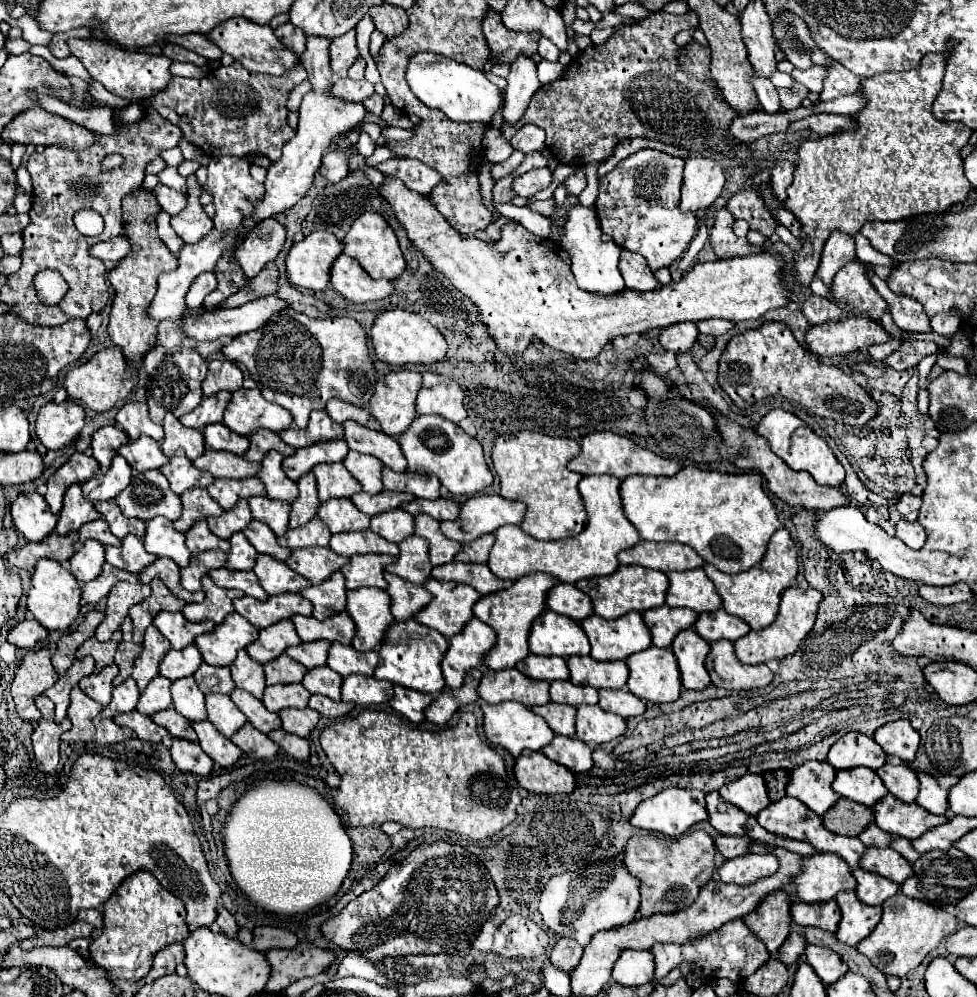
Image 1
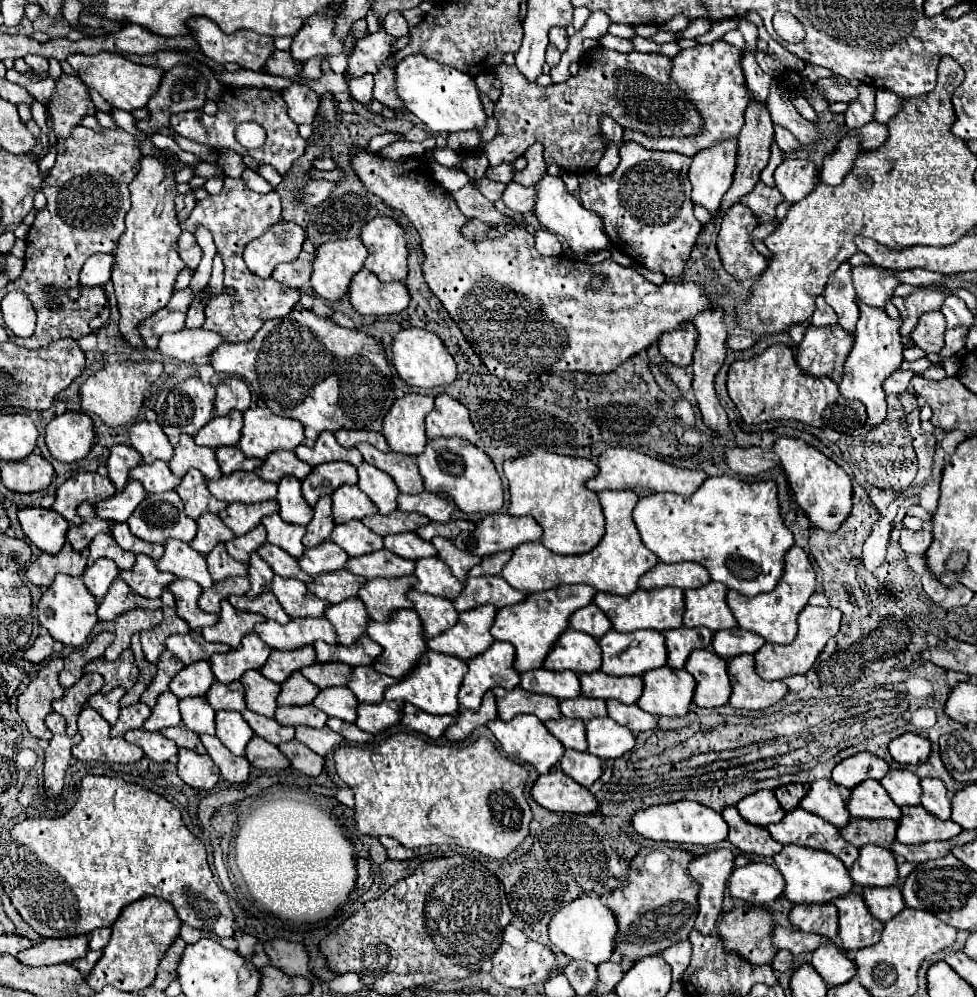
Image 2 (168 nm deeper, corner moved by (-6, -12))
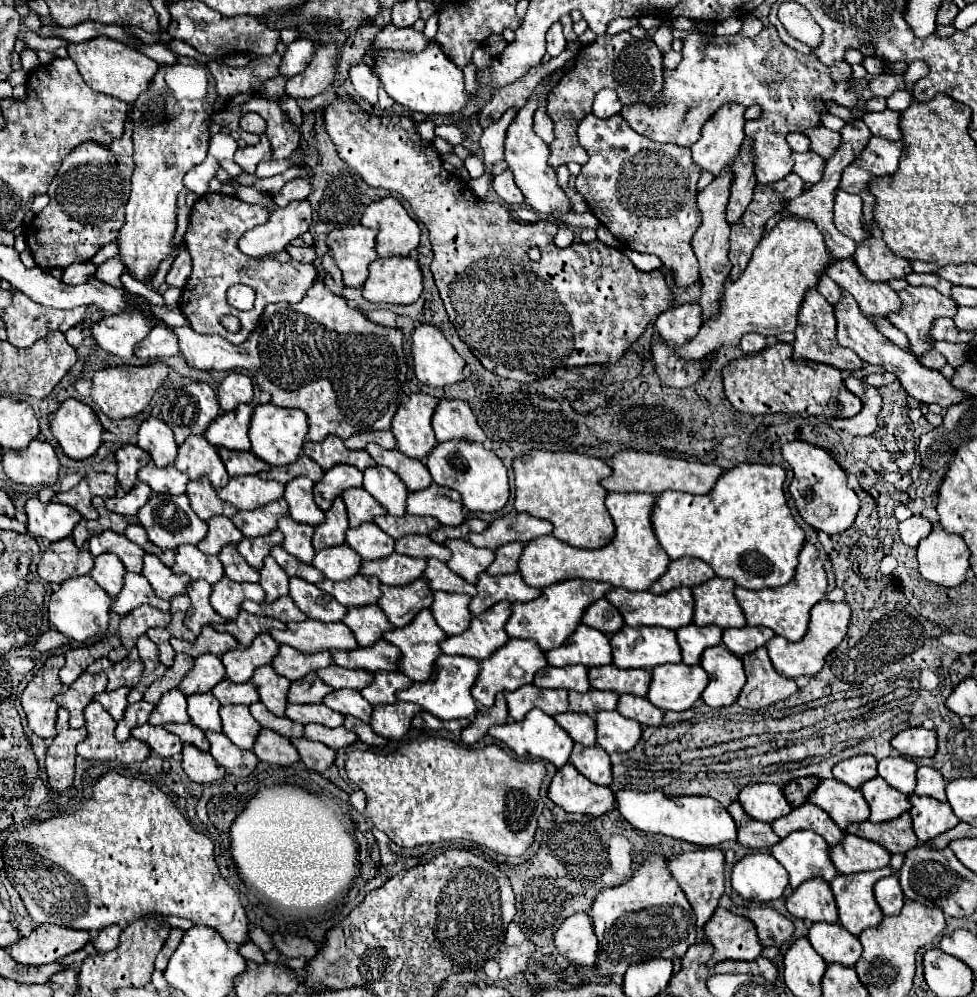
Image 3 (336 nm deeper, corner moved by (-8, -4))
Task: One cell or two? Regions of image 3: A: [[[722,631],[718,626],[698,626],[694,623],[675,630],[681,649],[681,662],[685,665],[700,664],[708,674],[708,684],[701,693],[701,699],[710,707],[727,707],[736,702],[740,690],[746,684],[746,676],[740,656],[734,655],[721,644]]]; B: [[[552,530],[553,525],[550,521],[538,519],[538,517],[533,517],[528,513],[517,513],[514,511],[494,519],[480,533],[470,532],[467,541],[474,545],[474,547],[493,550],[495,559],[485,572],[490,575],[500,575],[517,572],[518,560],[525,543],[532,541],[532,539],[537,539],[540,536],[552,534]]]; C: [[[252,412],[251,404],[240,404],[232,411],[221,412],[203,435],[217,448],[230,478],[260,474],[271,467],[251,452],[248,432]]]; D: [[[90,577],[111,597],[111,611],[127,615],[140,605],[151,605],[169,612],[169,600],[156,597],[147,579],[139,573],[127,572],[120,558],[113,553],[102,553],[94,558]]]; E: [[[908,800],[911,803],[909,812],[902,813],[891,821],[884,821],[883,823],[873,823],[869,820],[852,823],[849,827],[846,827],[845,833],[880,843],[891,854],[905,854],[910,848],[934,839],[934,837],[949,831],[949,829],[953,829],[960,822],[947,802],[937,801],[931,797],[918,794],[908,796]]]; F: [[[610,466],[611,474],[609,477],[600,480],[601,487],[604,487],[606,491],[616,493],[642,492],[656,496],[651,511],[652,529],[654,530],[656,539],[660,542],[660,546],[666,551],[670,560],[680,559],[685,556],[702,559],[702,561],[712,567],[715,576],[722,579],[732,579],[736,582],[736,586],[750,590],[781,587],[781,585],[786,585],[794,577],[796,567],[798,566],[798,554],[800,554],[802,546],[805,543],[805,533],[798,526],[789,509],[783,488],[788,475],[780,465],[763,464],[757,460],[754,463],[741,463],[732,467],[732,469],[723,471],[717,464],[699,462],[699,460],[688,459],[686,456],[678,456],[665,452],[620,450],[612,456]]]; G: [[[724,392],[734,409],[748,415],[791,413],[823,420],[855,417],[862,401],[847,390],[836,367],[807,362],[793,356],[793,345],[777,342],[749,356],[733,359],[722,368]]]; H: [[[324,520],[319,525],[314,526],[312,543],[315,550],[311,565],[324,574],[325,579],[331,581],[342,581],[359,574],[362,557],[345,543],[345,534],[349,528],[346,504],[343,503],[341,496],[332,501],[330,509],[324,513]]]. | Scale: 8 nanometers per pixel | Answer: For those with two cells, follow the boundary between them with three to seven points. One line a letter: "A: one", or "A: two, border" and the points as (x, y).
A: two, border (720, 644), (708, 646), (701, 653), (699, 663)
B: two, border (524, 544), (520, 541), (505, 542), (493, 550)
C: two, border (217, 448), (225, 446), (227, 448), (250, 451)
D: two, border (127, 572), (123, 576), (121, 588), (113, 600)
E: two, border (909, 812), (913, 833), (920, 842)
F: two, border (724, 471), (706, 493), (694, 494), (668, 489), (656, 496)
G: one
H: two, border (344, 542), (339, 545), (326, 546), (315, 551)

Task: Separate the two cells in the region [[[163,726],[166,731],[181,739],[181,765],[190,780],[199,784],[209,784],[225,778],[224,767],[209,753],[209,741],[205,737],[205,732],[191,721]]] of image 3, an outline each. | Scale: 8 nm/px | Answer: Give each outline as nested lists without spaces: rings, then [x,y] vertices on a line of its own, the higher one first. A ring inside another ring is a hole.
[[[169,723],[163,725],[164,729],[179,737],[183,744],[194,745],[200,751],[209,752],[209,741],[205,737],[205,732],[199,729],[194,723]]]
[[[183,744],[180,754],[184,773],[195,783],[209,784],[225,778],[225,770],[209,752],[200,751],[194,745]]]

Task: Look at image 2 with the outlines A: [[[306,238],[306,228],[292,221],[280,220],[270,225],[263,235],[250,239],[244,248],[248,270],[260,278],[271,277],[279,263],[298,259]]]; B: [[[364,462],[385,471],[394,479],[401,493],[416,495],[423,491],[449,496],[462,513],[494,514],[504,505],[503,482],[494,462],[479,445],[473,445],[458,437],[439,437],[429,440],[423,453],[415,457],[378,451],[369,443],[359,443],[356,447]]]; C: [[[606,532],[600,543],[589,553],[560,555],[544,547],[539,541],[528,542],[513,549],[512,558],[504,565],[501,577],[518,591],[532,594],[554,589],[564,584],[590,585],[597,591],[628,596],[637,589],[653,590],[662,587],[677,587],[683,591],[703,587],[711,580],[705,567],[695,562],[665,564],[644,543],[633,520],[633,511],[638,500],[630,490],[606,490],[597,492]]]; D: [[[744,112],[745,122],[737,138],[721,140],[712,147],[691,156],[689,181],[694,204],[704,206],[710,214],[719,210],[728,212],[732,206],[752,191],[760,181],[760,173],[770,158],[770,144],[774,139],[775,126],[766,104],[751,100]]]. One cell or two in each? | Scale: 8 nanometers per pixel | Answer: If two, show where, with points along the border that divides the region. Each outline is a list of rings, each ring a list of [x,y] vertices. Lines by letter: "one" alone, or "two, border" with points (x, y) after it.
A: one
B: two, border (416, 458), (415, 463), (423, 479), (425, 489)
C: two, border (659, 562), (638, 580), (639, 587)
D: two, border (737, 138), (736, 163), (732, 180), (730, 186), (723, 194), (719, 209)

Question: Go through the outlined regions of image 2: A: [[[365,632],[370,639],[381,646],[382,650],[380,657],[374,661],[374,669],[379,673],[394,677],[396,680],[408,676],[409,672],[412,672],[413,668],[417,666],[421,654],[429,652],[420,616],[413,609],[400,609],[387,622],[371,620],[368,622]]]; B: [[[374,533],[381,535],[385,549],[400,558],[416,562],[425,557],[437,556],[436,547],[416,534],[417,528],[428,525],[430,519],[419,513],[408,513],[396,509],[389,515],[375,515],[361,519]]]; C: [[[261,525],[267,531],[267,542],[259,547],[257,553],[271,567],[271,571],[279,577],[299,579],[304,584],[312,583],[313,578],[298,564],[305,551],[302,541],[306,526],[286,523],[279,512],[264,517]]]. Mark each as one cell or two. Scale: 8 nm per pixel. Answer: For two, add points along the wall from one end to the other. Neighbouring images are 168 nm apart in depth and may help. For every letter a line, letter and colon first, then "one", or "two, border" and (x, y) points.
A: one
B: two, border (414, 532), (388, 534), (383, 538)
C: two, border (267, 542), (279, 546), (297, 560)

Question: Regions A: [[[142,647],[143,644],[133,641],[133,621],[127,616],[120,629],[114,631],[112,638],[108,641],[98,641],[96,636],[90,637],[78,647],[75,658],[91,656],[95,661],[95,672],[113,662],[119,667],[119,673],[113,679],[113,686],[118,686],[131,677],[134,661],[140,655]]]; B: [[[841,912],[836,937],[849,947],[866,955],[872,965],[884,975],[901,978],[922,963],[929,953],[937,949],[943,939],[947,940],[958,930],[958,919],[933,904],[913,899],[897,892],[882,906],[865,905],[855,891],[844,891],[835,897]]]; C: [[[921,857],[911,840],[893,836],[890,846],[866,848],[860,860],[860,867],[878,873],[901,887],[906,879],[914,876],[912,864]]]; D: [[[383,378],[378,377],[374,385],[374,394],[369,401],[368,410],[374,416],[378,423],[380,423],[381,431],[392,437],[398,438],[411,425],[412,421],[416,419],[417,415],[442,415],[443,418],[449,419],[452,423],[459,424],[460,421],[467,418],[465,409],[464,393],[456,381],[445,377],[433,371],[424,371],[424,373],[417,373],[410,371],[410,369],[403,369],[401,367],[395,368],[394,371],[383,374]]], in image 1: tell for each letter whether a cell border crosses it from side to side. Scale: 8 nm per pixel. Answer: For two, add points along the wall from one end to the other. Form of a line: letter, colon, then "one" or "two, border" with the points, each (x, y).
A: two, border (120, 628), (121, 639), (117, 644), (113, 662)
B: two, border (881, 906), (880, 920), (855, 947)
C: two, border (888, 846), (899, 852), (911, 864)
D: two, border (421, 374), (421, 386), (417, 391), (414, 402), (414, 408), (419, 414)

